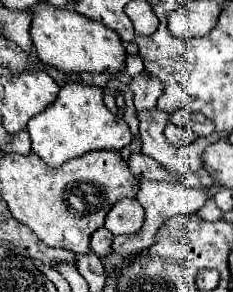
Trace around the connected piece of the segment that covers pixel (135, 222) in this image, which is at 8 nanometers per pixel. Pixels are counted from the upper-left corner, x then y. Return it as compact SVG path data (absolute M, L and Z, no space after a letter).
M123 197L119 199L111 211L107 213L105 219L105 227L113 233L113 235L121 235L121 233L135 233L141 229L143 225L143 207L139 205L137 199L133 197Z

